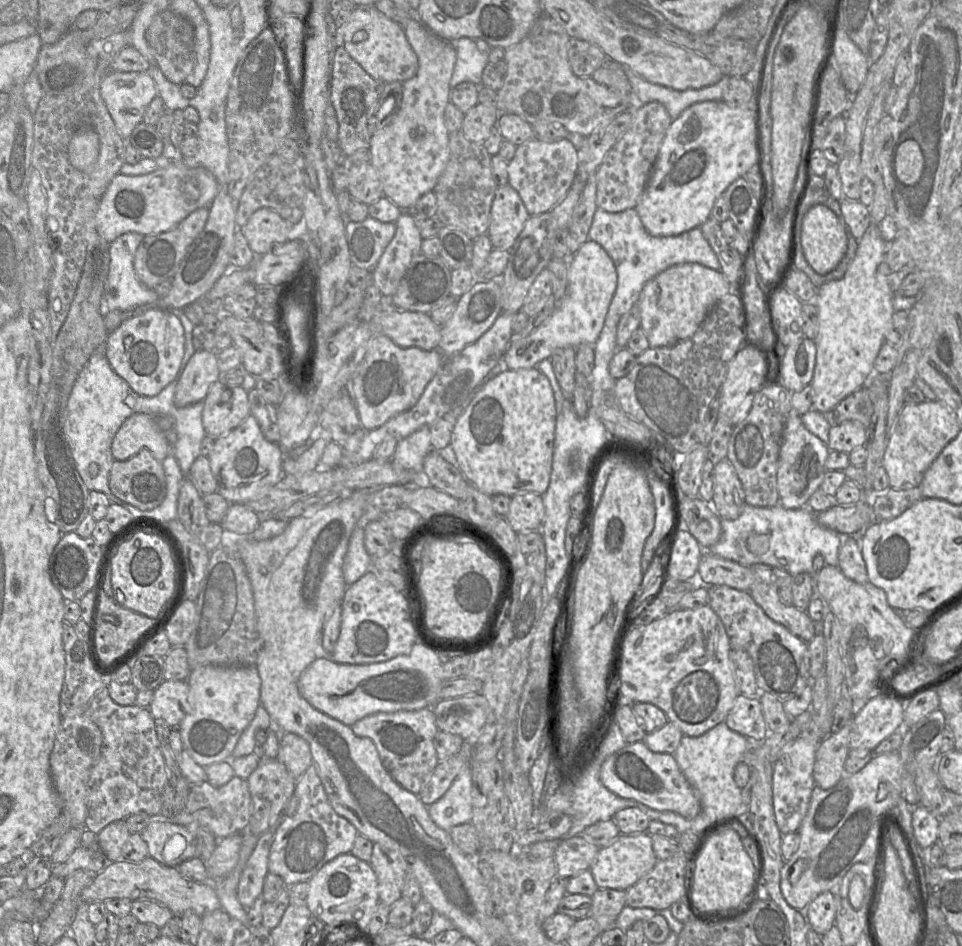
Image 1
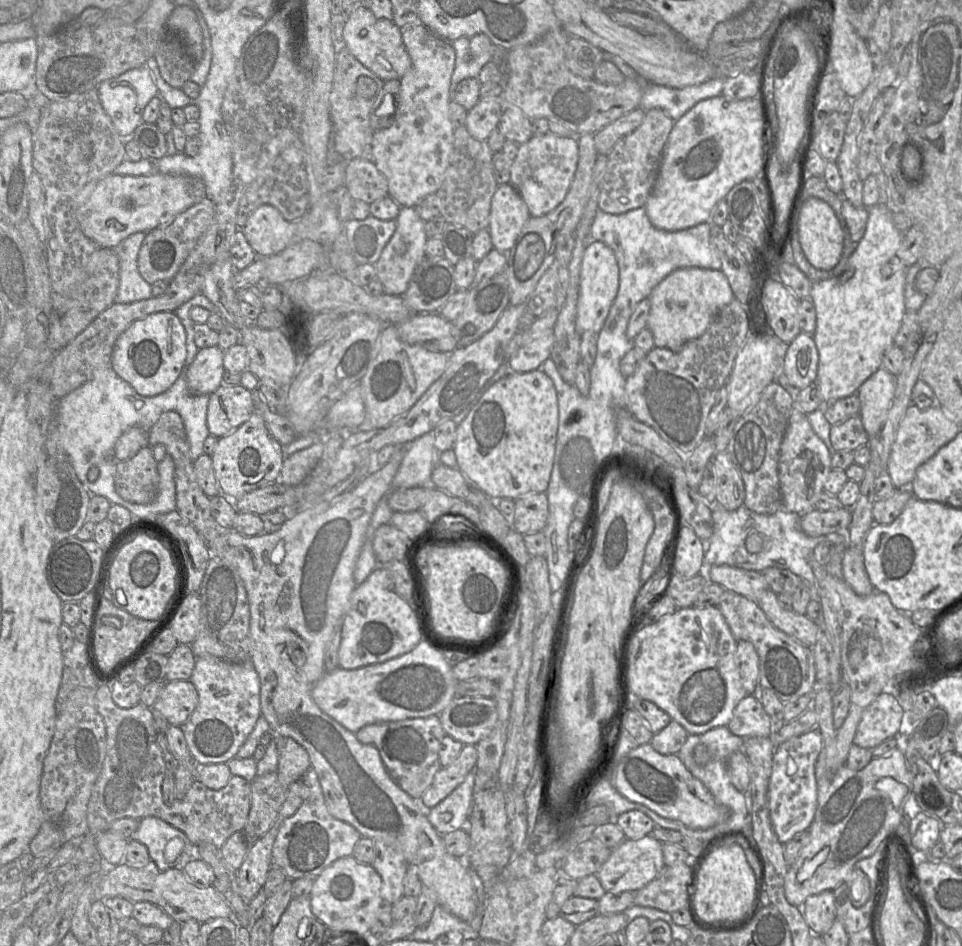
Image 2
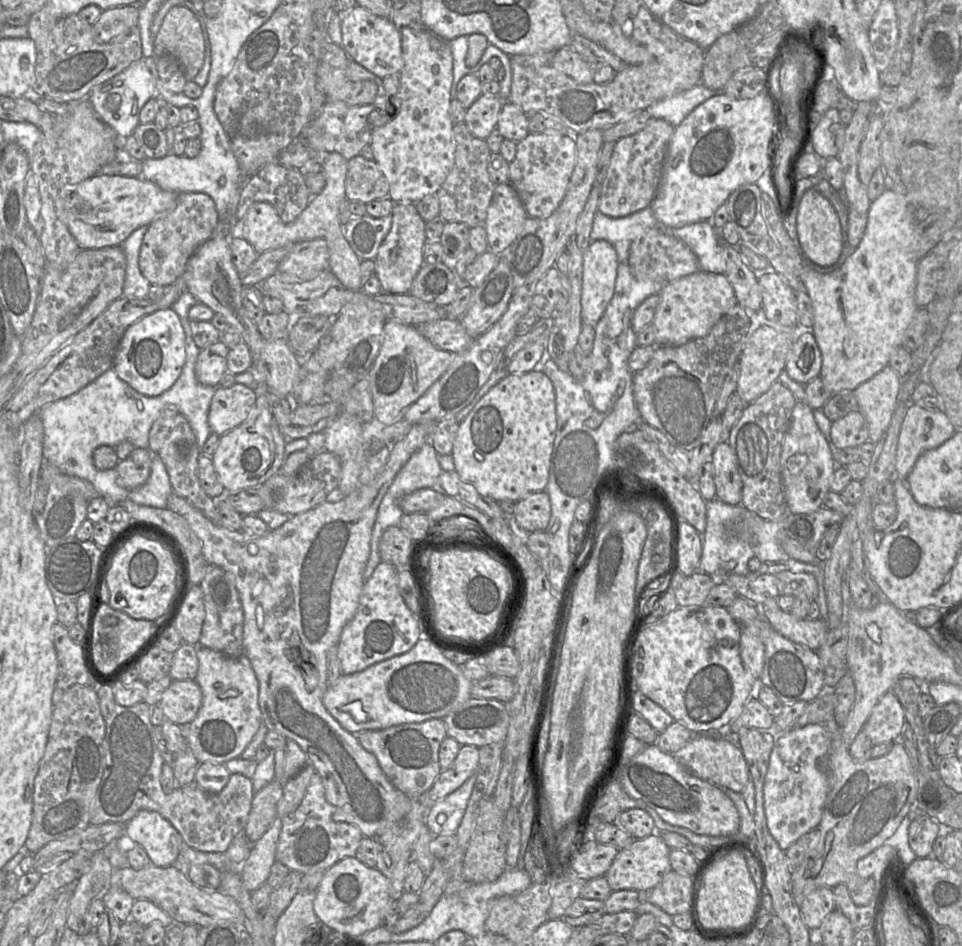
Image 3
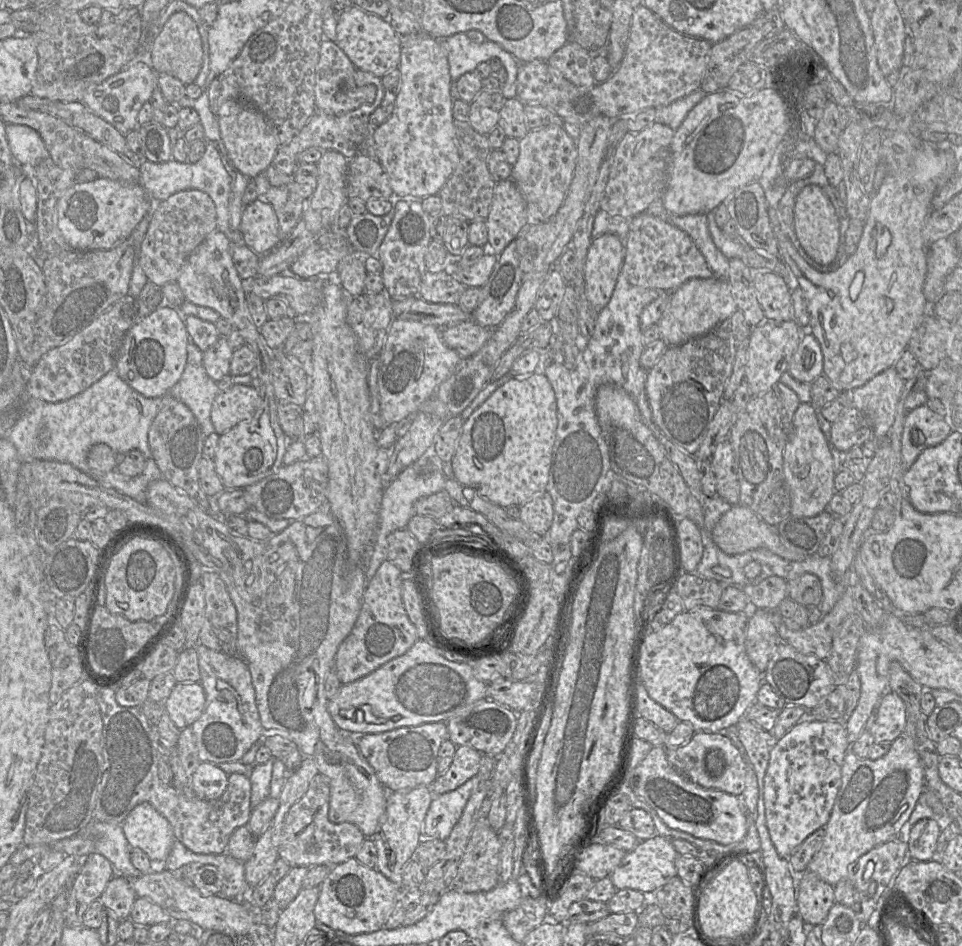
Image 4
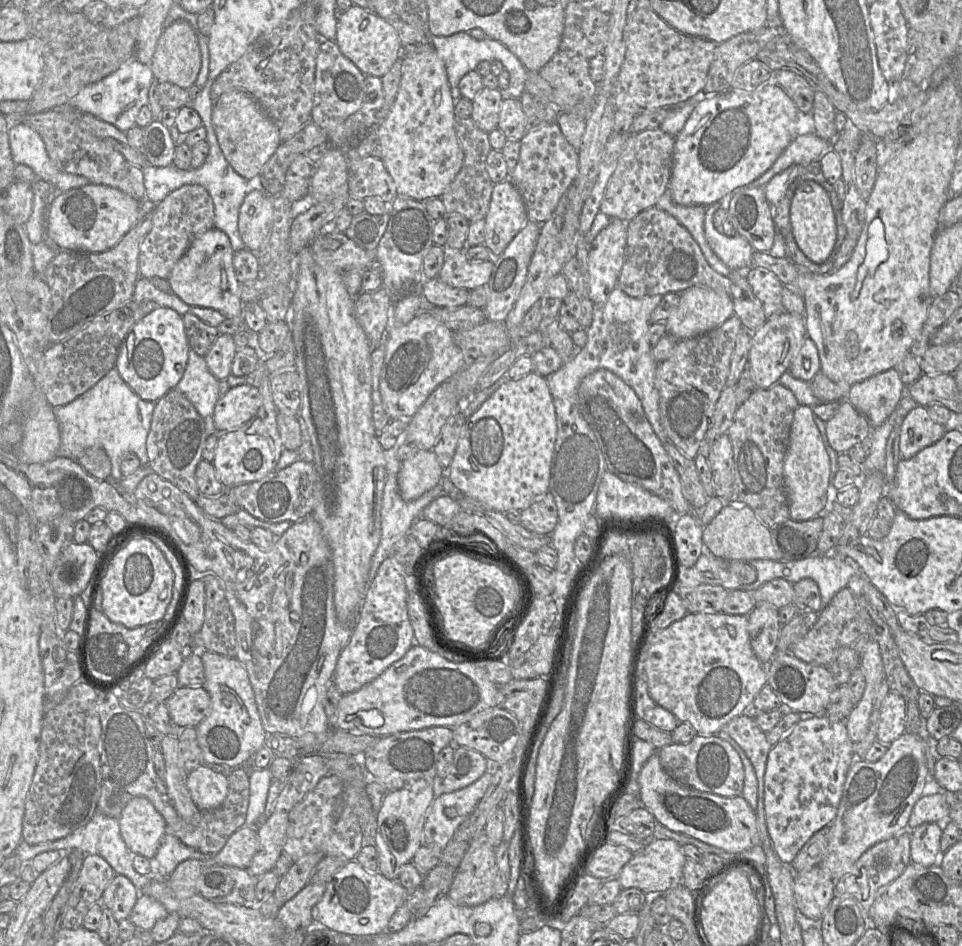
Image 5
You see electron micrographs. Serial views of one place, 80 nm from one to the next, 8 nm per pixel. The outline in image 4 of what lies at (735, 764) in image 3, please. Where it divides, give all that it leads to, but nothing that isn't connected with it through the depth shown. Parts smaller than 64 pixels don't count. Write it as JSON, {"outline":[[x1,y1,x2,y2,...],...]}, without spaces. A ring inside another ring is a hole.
{"outline":[[695,732,688,743,678,748,667,748,666,756,670,765,683,777,703,788,735,796,740,796,745,789,746,764,724,733]]}

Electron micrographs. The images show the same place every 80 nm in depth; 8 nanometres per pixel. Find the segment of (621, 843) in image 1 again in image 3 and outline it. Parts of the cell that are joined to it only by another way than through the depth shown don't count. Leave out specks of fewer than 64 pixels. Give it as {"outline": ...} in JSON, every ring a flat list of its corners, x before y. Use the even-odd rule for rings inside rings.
{"outline":[[657,831,645,838,634,839,627,847,619,849,610,869,605,874,612,891,634,890,648,893,672,870,670,850,671,848]]}

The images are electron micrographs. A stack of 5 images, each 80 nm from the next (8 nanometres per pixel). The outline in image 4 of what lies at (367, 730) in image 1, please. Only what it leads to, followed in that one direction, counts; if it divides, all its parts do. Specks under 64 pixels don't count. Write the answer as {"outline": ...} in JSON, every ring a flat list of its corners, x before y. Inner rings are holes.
{"outline":[[445,722,401,727,391,731,361,735,356,740,360,754,374,769,388,792,431,786,438,776,437,755,441,744,449,739]]}

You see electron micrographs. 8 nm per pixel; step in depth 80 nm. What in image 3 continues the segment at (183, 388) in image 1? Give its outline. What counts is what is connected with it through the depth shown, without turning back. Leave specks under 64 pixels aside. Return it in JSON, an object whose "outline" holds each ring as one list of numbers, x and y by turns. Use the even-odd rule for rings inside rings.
{"outline":[[221,341,201,349,195,365,195,375,202,385,218,387,227,372,230,349]]}

